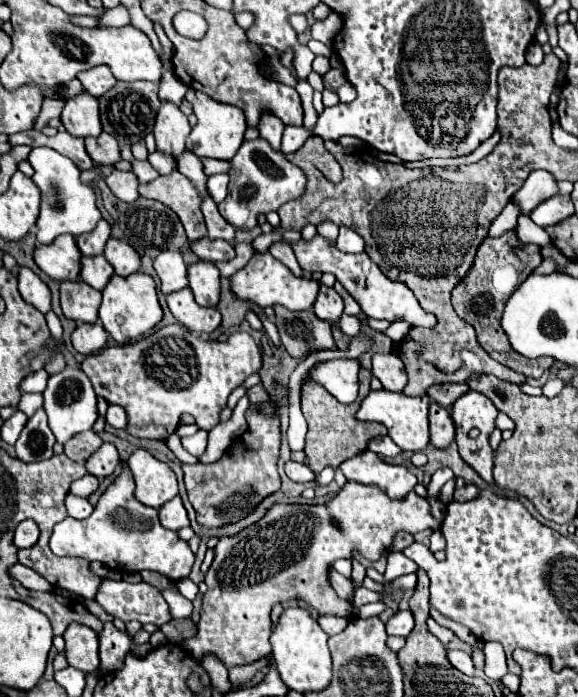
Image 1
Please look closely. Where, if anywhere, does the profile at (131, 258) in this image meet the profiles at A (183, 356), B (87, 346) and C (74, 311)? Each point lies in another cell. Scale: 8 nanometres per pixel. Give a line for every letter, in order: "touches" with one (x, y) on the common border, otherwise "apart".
A: apart
B: apart
C: apart

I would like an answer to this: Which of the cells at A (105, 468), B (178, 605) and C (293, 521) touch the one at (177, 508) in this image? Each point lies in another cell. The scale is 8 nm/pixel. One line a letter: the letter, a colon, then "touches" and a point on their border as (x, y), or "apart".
A: apart
B: apart
C: apart

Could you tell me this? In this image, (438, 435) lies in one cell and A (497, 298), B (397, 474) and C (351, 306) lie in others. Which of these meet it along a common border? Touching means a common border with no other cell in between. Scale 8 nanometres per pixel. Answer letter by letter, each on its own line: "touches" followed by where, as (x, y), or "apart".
A: apart
B: apart
C: apart

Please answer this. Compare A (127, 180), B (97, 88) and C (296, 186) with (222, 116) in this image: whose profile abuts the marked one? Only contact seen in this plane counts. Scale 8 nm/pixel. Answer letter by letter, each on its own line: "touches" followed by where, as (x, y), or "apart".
A: apart
B: apart
C: touches (236, 151)

